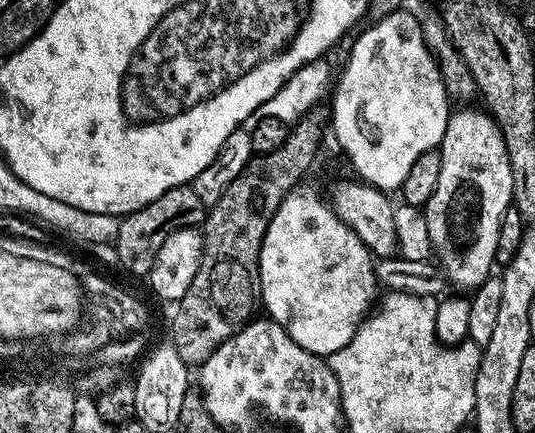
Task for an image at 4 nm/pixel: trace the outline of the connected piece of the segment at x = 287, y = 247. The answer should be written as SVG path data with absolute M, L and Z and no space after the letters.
M301 191L286 194L279 210L275 210L271 218L271 226L267 226L267 234L263 234L263 246L259 250L259 300L269 311L266 312L268 319L283 326L289 337L303 346L303 350L328 358L351 342L378 303L375 257L326 201L324 204L315 193Z

